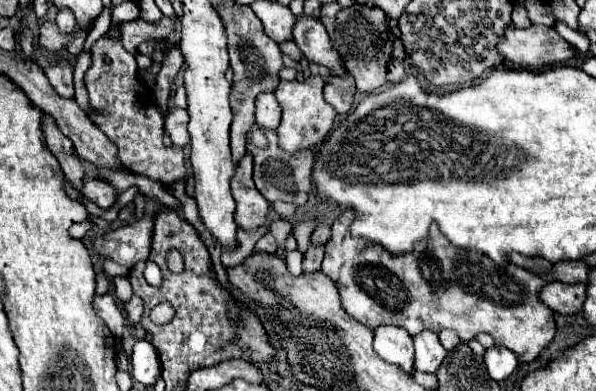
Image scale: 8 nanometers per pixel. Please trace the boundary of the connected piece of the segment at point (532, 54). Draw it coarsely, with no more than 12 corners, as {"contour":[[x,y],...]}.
{"contour":[[508,26],[496,48],[534,72],[574,56],[554,28]]}

